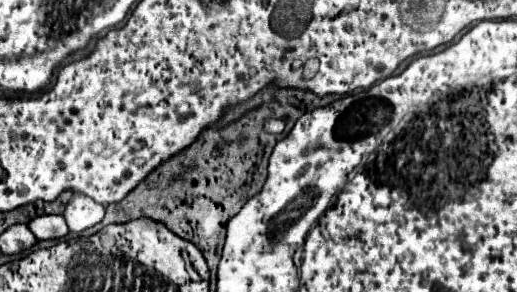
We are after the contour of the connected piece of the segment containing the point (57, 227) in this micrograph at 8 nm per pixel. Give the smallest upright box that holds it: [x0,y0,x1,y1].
[28,214,68,240]

